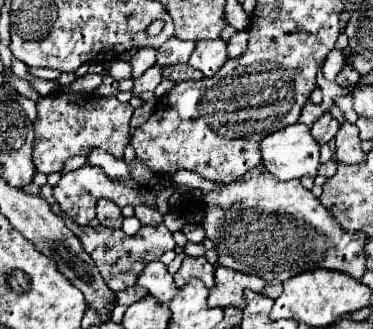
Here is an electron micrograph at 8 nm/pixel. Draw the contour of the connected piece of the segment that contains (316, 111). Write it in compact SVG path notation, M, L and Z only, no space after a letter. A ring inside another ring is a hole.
M307 102L307 104L305 104L305 110L303 110L301 118L299 118L299 122L303 122L305 126L311 128L311 126L323 116L323 112L325 112L323 106L315 106L313 102Z

